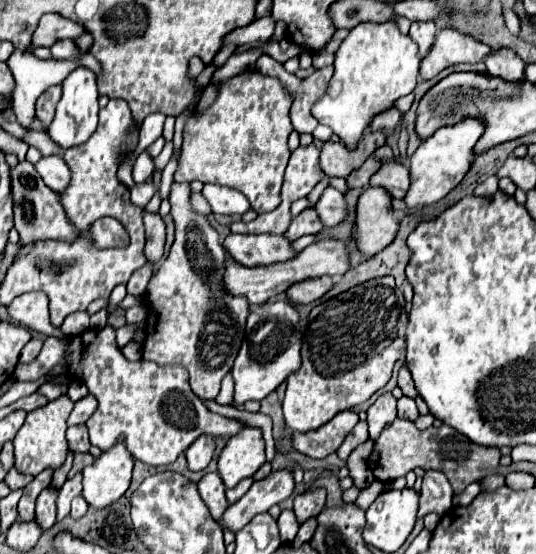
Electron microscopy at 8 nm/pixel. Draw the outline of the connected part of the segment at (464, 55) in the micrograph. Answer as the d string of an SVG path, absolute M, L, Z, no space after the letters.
M448 26L438 32L432 52L428 52L428 56L422 60L420 76L422 76L422 80L430 80L448 66L454 66L460 62L476 64L476 62L482 62L492 52L494 50L488 48L486 44L482 44L480 40L476 40L468 34L462 34L458 30L452 30Z

